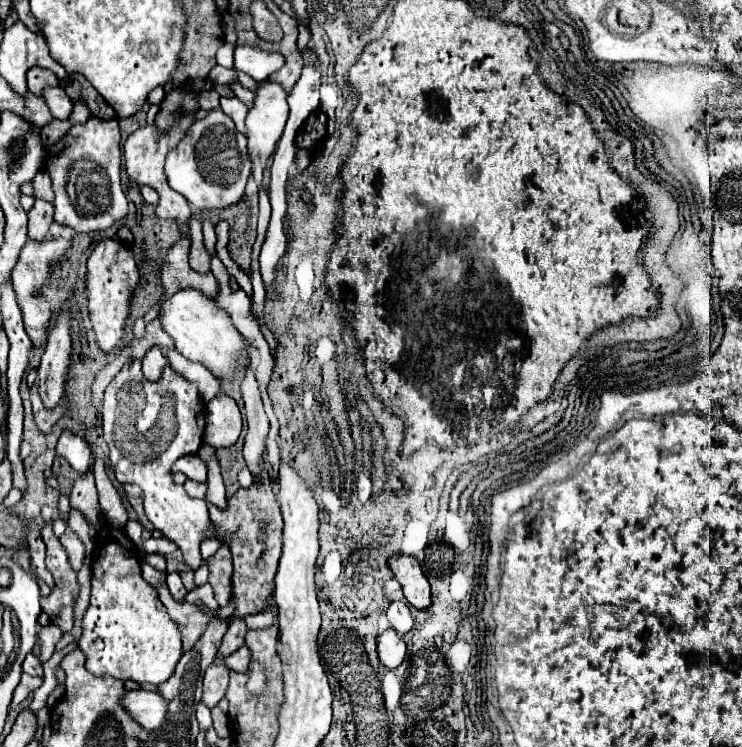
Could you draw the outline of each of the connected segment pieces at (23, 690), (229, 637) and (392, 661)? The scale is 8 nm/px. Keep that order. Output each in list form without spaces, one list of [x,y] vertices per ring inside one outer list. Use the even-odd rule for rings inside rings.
[[[22,674],[22,680],[18,684],[18,688],[14,690],[14,698],[12,698],[12,708],[18,706],[30,692],[34,692],[38,686],[42,684],[40,678],[34,678],[34,676],[28,676],[28,674]]]
[[[236,618],[230,622],[224,638],[222,638],[222,644],[218,648],[218,654],[222,656],[230,656],[232,652],[236,652],[238,648],[244,646],[244,634],[246,634],[246,624],[244,624],[244,618]]]
[[[384,630],[382,634],[376,636],[376,652],[378,652],[378,660],[394,670],[402,664],[404,654],[406,654],[406,644],[402,640],[402,636],[394,634],[394,630]]]

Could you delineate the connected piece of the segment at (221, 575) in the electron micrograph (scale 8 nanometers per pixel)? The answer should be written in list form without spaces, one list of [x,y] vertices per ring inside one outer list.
[[[222,546],[214,556],[208,558],[208,568],[210,568],[208,582],[214,590],[214,598],[218,600],[218,604],[228,604],[230,590],[232,590],[232,586],[230,586],[230,578],[232,578],[230,550]]]

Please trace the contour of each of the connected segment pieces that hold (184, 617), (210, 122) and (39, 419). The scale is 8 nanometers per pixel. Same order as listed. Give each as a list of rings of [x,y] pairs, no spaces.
[[[160,586],[158,588],[158,596],[162,600],[162,604],[166,606],[170,618],[174,618],[174,622],[180,628],[182,634],[182,652],[190,650],[194,646],[194,642],[200,638],[202,630],[206,630],[210,616],[202,614],[196,606],[188,604],[188,602],[176,602],[174,598],[170,598],[168,586]]]
[[[220,108],[210,110],[204,118],[196,120],[166,156],[166,176],[170,186],[184,194],[184,198],[198,210],[228,208],[242,200],[250,170],[252,164],[246,154],[246,138]]]
[[[32,386],[30,388],[30,396],[32,396],[32,412],[34,412],[34,420],[36,420],[36,426],[42,430],[42,432],[48,432],[56,420],[62,416],[64,412],[64,400],[54,408],[54,410],[46,410],[42,406],[42,400],[38,398],[38,388]]]

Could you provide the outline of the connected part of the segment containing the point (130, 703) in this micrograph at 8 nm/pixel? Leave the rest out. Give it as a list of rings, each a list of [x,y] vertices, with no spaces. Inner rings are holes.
[[[126,690],[120,698],[122,708],[130,714],[134,722],[138,722],[144,730],[154,730],[162,724],[162,718],[166,718],[166,700],[160,698],[158,692],[148,690]]]

